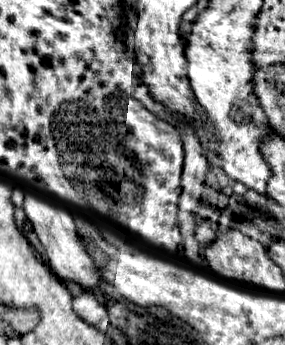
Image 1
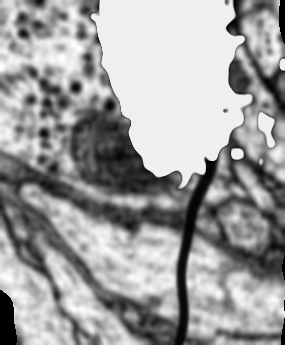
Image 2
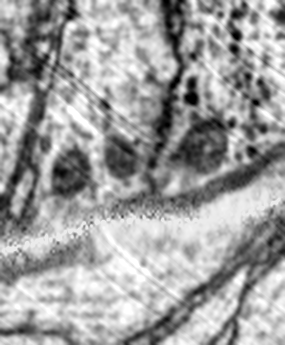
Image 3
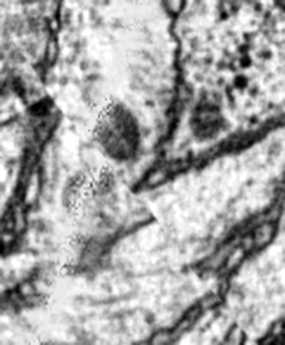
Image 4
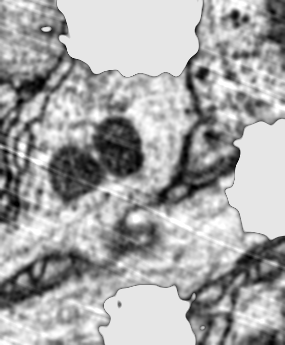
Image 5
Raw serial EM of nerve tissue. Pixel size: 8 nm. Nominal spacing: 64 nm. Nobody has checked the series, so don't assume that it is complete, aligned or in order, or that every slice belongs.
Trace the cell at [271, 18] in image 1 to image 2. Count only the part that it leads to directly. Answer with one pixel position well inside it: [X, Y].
[261, 32]

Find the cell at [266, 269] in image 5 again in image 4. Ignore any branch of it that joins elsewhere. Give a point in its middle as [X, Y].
[262, 235]

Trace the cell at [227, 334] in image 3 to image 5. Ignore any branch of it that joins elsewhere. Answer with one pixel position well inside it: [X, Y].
[219, 325]

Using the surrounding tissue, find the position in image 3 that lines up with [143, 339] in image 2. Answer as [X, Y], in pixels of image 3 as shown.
[168, 340]

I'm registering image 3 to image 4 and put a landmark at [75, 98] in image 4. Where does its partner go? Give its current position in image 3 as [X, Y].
[79, 103]

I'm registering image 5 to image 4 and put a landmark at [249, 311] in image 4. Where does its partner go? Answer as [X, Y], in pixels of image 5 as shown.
[252, 324]

